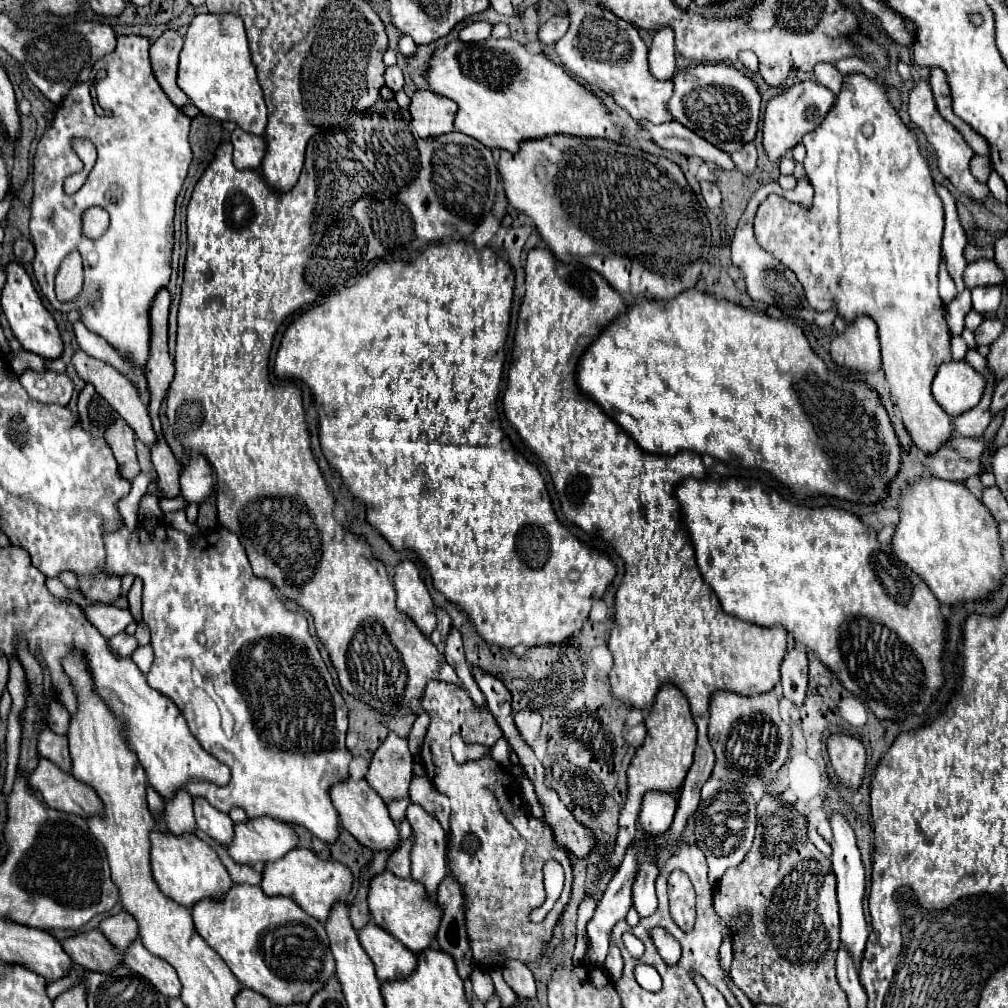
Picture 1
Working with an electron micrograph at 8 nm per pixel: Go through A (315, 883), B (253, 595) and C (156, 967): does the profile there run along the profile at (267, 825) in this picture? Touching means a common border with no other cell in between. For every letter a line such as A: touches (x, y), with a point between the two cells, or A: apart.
A: touches (281, 856)
B: touches (269, 816)
C: apart

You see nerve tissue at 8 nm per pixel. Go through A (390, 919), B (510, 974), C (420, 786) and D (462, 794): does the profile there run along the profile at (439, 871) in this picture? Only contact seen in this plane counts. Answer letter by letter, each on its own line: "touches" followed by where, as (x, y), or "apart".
A: touches (424, 888)
B: apart
C: touches (431, 815)
D: touches (447, 853)

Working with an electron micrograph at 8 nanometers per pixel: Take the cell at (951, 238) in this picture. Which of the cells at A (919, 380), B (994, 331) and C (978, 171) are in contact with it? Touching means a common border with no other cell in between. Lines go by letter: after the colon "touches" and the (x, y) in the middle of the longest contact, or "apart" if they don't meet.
A: touches (943, 218)
B: apart
C: apart

